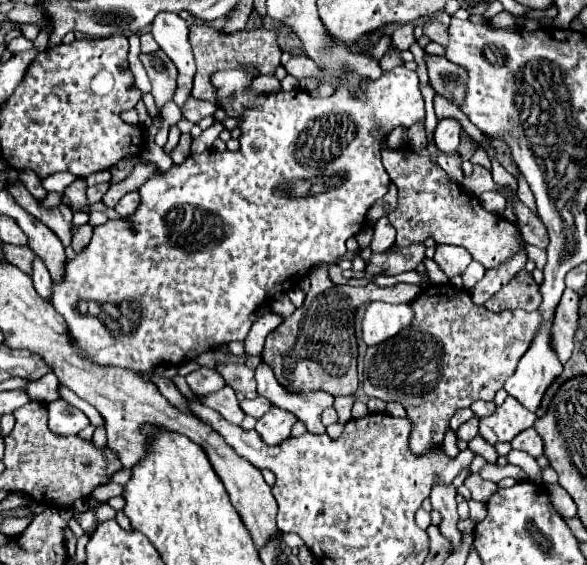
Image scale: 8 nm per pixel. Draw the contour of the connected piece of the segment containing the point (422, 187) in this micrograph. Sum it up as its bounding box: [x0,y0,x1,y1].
[381,145,545,269]

